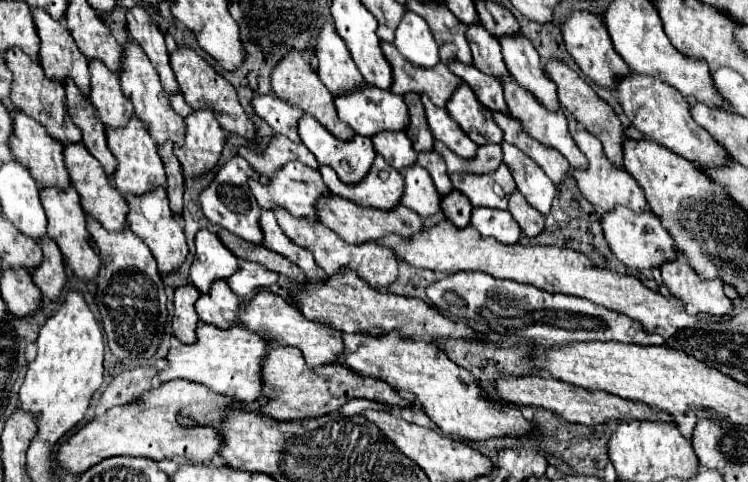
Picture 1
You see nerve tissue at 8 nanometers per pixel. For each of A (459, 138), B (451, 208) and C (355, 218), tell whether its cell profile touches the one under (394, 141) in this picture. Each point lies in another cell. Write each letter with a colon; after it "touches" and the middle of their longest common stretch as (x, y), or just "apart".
A: apart
B: apart
C: apart

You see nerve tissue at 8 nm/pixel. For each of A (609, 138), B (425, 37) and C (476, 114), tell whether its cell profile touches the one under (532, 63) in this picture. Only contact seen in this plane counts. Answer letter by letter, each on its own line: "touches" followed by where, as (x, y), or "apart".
A: touches (553, 83)
B: apart
C: apart

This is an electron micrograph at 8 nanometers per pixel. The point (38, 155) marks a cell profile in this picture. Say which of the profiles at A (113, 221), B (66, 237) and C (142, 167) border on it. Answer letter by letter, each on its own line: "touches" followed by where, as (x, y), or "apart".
A: touches (65, 165)
B: touches (56, 187)
C: apart

